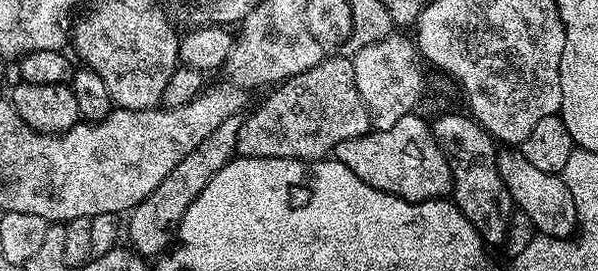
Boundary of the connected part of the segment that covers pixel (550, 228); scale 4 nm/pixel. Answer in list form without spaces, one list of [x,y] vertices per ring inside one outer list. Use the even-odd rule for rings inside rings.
[[[519,149],[500,150],[497,162],[501,181],[505,181],[505,189],[509,189],[512,203],[528,215],[538,234],[547,235],[550,239],[569,239],[576,234],[579,222],[577,209],[573,205],[573,193],[569,193],[569,185],[565,185],[562,175],[536,169],[529,161],[525,161]]]

